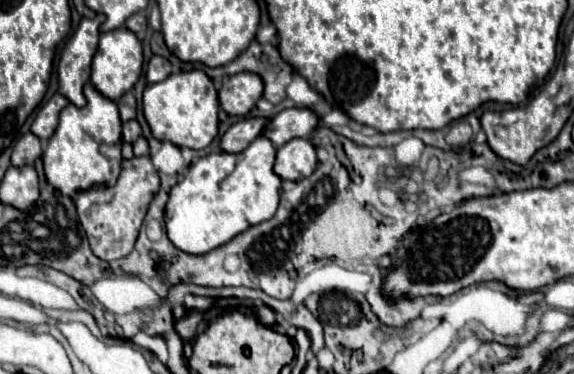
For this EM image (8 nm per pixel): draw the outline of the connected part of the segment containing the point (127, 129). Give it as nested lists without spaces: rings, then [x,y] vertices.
[[[136,120],[126,122],[126,124],[124,124],[124,128],[122,128],[122,140],[124,140],[126,144],[136,142],[136,140],[140,138],[140,134],[142,134],[142,130],[140,130],[140,124],[138,124]]]

